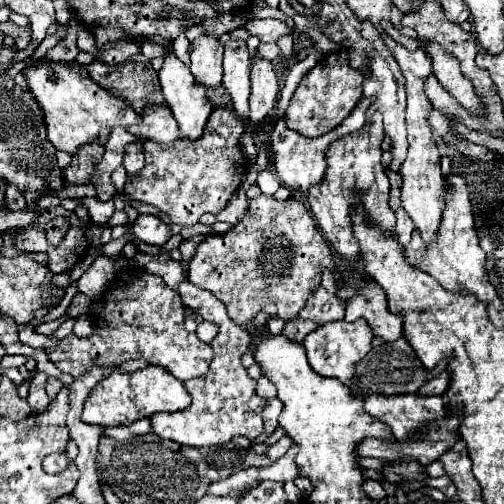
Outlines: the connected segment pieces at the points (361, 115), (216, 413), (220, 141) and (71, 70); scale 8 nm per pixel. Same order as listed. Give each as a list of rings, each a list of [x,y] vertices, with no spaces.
[[[375,96],[371,98],[361,98],[359,104],[355,106],[355,110],[351,112],[351,116],[347,120],[343,120],[343,124],[339,124],[335,130],[319,136],[319,138],[305,138],[305,136],[299,136],[297,132],[291,132],[285,124],[283,124],[283,118],[277,122],[277,126],[271,130],[267,142],[271,146],[271,156],[273,156],[273,162],[275,162],[275,170],[277,170],[277,176],[281,178],[281,182],[289,188],[297,188],[297,190],[303,190],[307,192],[313,184],[317,184],[321,178],[323,178],[323,170],[325,170],[325,150],[331,142],[335,142],[337,138],[345,136],[345,134],[351,134],[353,130],[359,130],[365,126],[365,112],[369,110],[369,106],[375,102]]]
[[[185,280],[179,286],[179,294],[183,304],[199,312],[203,320],[219,324],[219,334],[211,340],[211,348],[215,352],[207,374],[183,382],[185,390],[191,396],[189,408],[173,414],[163,414],[163,412],[153,414],[149,418],[151,430],[163,440],[173,440],[185,446],[217,446],[229,442],[233,436],[247,436],[249,440],[255,440],[259,434],[263,434],[261,412],[267,400],[257,396],[255,380],[251,380],[247,370],[241,366],[241,356],[249,348],[251,334],[245,328],[239,328],[235,322],[231,322],[231,318],[223,312],[221,306],[215,308],[215,304],[211,304],[211,302],[221,302],[215,296],[211,296],[211,292],[201,290]]]
[[[213,108],[203,136],[195,142],[179,138],[171,146],[147,140],[145,146],[145,166],[131,178],[125,186],[125,194],[131,200],[151,204],[165,212],[171,224],[197,224],[201,214],[219,214],[231,196],[241,186],[247,170],[247,158],[239,148],[239,138],[247,130],[247,120],[239,118],[233,110]]]
[[[37,58],[23,68],[23,74],[31,96],[43,112],[47,138],[57,150],[75,154],[79,146],[93,142],[103,128],[127,128],[139,124],[139,114],[125,100],[113,96],[91,80],[85,68],[71,66],[69,62],[49,62],[45,58]]]

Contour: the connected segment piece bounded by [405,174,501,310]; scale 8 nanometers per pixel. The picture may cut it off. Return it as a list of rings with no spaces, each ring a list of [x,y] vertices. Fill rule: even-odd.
[[[449,174],[445,176],[445,210],[441,214],[441,222],[437,228],[437,236],[431,244],[423,244],[419,230],[413,230],[411,242],[405,246],[407,250],[407,260],[411,266],[421,268],[423,272],[431,274],[439,284],[447,290],[467,290],[477,296],[477,300],[495,306],[497,310],[501,308],[501,300],[497,296],[497,290],[489,284],[487,272],[485,272],[485,252],[479,246],[477,230],[473,224],[473,206],[469,200],[469,190],[467,182],[459,174]]]

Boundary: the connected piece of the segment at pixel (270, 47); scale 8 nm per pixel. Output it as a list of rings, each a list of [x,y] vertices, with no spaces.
[[[261,44],[261,46],[257,48],[257,52],[259,52],[261,56],[267,56],[269,60],[279,60],[279,58],[283,56],[277,44]]]

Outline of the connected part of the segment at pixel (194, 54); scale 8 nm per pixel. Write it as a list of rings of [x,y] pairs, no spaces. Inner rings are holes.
[[[201,34],[189,44],[189,56],[191,56],[191,72],[199,84],[207,88],[221,86],[223,76],[223,44],[219,42],[219,36]]]

